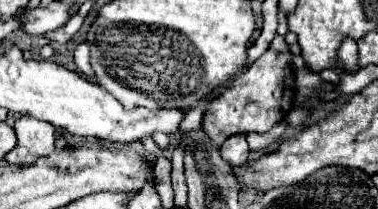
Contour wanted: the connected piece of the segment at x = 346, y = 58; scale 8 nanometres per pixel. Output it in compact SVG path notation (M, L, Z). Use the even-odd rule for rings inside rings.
M344 38L340 48L338 48L338 60L342 62L342 66L346 68L348 74L354 74L356 70L360 70L358 64L358 44L354 44L354 38Z

